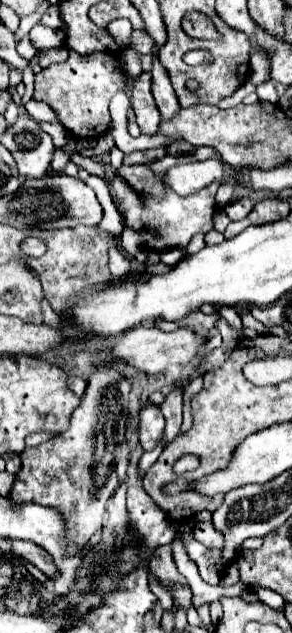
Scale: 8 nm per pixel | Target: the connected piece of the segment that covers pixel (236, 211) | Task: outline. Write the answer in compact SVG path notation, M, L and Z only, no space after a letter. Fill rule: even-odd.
M242 198L242 200L232 200L230 204L224 206L224 212L228 214L230 220L242 220L250 214L250 210L254 208L254 200L250 198Z

